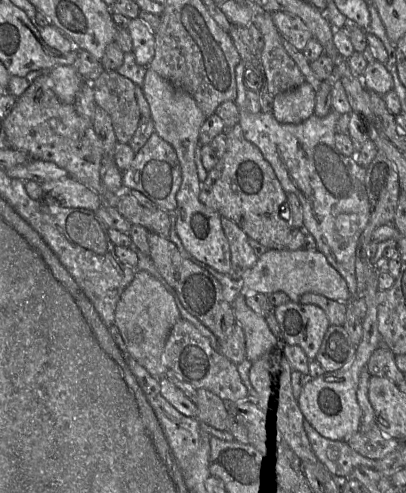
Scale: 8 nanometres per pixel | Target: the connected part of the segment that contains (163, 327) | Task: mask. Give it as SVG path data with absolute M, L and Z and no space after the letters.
M137 270L134 279L125 288L115 310L115 325L119 329L127 347L127 351L152 376L162 379L165 377L164 347L172 327L182 317L174 296L167 290L165 284L147 271Z

